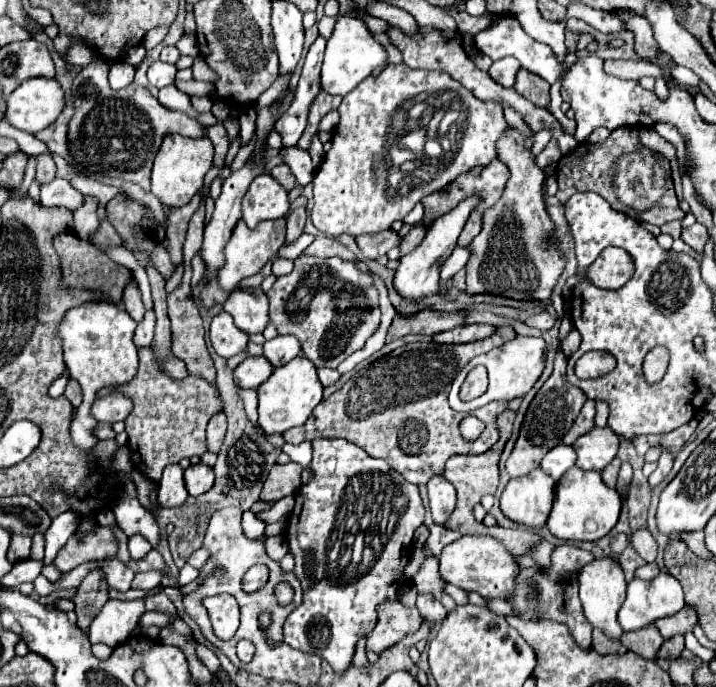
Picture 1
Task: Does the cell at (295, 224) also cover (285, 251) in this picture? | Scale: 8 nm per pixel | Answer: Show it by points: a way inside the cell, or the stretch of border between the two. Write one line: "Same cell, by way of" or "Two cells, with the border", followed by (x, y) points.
Two cells, with the border (285, 242), (295, 241), (296, 239), (298, 239), (298, 237), (300, 237), (300, 235), (303, 232)

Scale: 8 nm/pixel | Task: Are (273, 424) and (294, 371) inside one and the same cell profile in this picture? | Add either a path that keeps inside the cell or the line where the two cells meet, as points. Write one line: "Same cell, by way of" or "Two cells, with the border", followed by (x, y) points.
Same cell, by way of (286, 424)

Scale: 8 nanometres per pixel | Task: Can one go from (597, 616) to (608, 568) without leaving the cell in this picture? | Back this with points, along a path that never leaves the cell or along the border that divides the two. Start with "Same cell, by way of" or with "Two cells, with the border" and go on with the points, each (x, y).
Same cell, by way of (601, 591)

